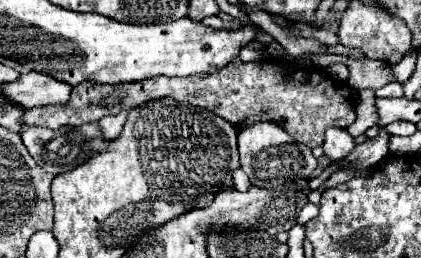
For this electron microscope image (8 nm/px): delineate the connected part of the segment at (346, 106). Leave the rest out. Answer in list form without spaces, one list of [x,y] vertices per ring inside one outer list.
[[[235,60],[229,66],[205,76],[189,76],[189,78],[157,76],[143,82],[117,84],[117,86],[81,82],[71,90],[71,98],[65,104],[27,110],[25,116],[21,116],[21,124],[45,126],[53,130],[61,126],[81,126],[87,122],[97,122],[103,116],[117,114],[121,110],[135,108],[149,100],[157,100],[165,96],[205,108],[239,128],[263,120],[267,122],[281,120],[287,134],[291,134],[297,142],[303,142],[309,148],[323,146],[325,128],[335,126],[345,130],[357,118],[353,102],[343,100],[343,96],[339,94],[339,82],[321,70],[307,72],[303,68],[295,68],[293,64],[271,64],[271,62],[245,64],[241,60]]]

